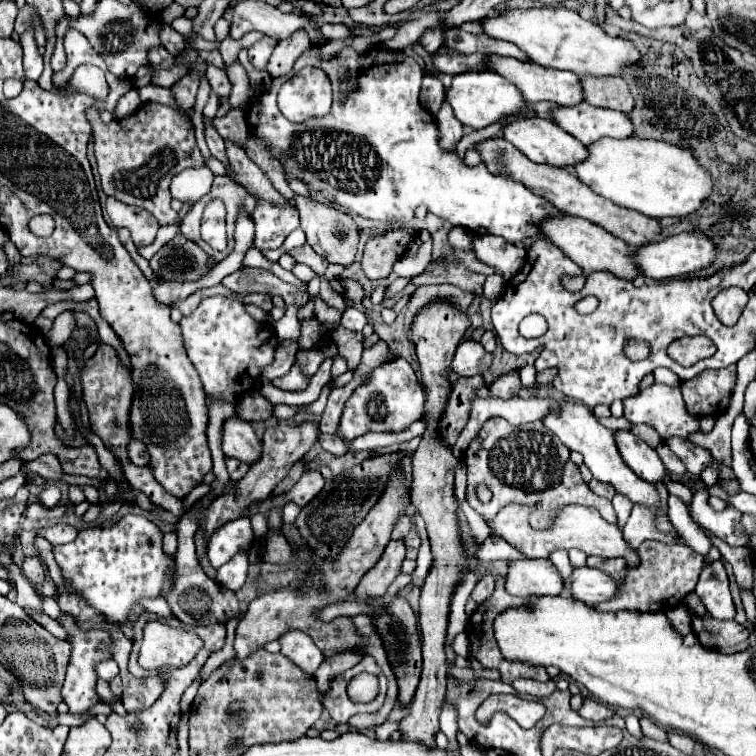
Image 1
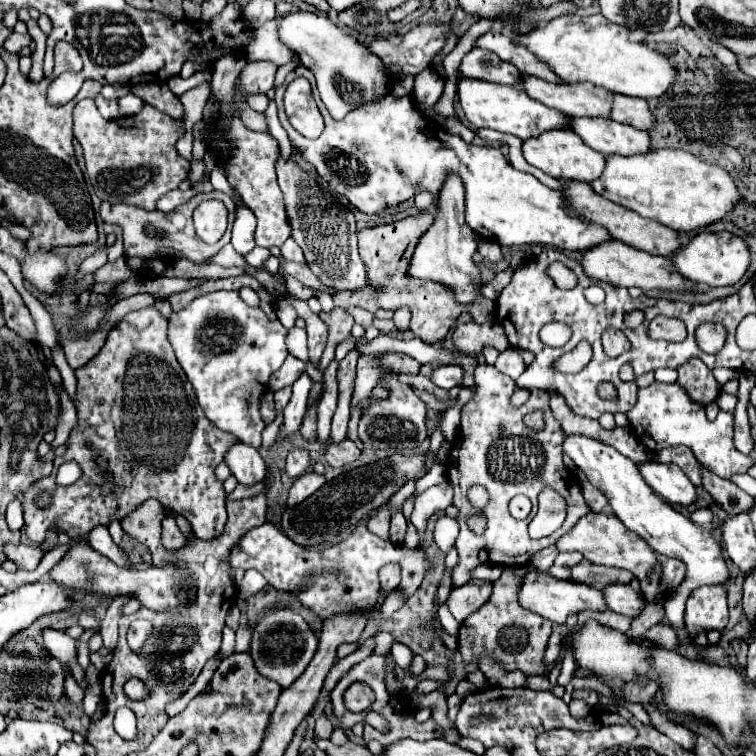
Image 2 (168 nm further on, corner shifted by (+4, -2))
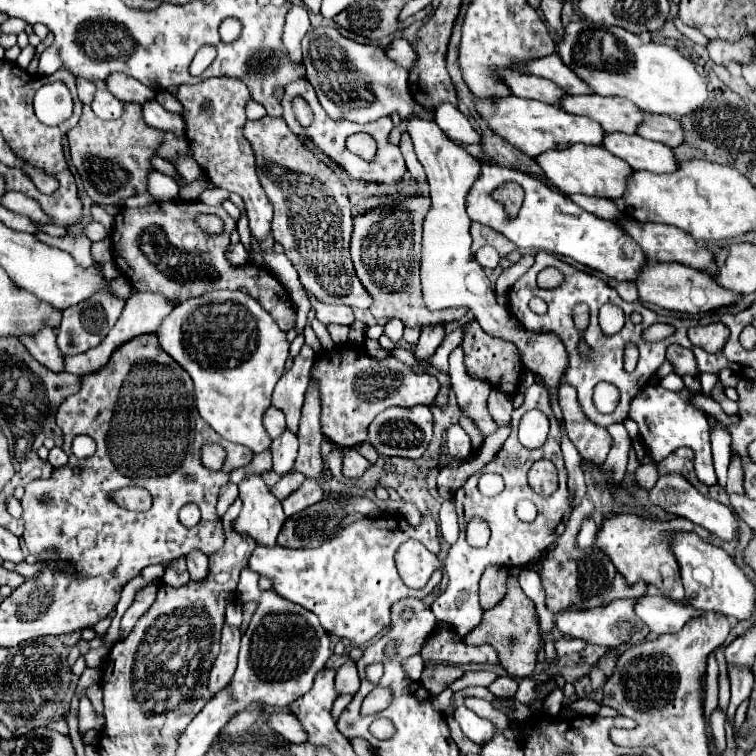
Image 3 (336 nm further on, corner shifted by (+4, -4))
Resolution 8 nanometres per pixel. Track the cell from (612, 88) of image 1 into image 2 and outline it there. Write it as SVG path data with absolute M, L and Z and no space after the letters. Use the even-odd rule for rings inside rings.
M611 93L611 119L643 131L651 129L653 125L647 101L639 97L623 97L621 93Z

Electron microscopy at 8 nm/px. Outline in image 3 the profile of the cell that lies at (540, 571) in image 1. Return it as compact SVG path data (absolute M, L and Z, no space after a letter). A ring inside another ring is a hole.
M619 599L607 607L595 607L589 611L575 611L575 613L567 611L555 617L555 625L567 637L583 639L589 645L603 645L607 649L619 647L623 643L635 645L635 643L641 643L649 635L647 625L635 615L635 599Z

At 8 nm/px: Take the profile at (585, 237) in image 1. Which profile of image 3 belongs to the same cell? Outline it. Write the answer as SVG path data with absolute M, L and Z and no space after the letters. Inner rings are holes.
M649 263L643 269L643 275L637 279L637 289L639 289L641 301L655 303L655 305L675 311L675 313L689 313L689 315L711 313L711 311L717 311L723 307L733 307L741 301L739 293L719 287L715 283L715 279L711 279L707 273L685 267L681 263Z

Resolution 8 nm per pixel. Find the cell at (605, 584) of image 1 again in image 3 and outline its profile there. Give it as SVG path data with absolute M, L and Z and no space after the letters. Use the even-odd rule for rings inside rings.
M645 595L635 605L635 613L645 621L653 633L675 633L689 619L701 617L703 611L693 609L683 601L671 601L663 595Z

